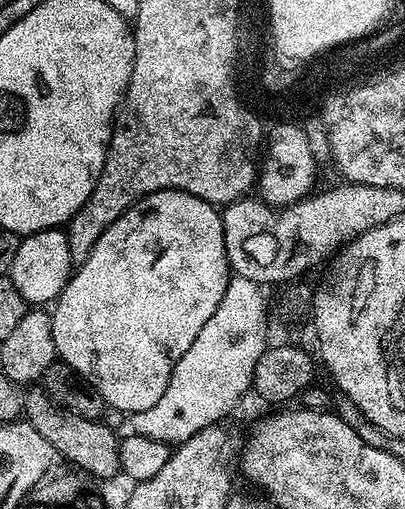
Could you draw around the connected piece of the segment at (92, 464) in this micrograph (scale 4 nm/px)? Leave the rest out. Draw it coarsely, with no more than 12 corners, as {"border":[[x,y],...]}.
{"border":[[43,387],[22,412],[57,457],[101,481],[120,472],[120,440],[69,414]]}

